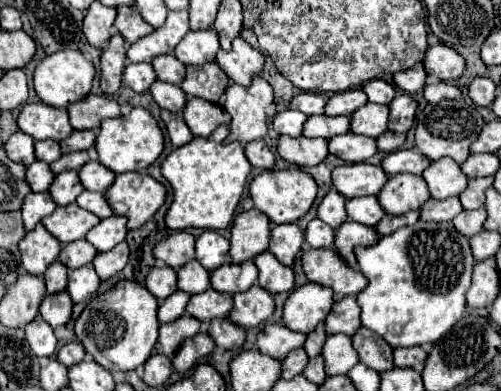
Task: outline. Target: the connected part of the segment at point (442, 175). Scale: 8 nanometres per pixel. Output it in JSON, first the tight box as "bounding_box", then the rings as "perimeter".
{"bounding_box":[421,158,467,200],"perimeter":[[[439,158],[421,174],[429,186],[429,192],[437,200],[459,196],[467,188],[467,176],[461,172],[459,164],[449,158]]]}

